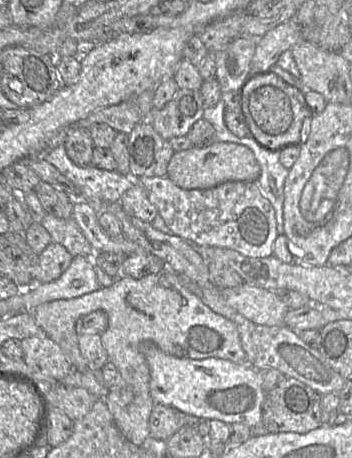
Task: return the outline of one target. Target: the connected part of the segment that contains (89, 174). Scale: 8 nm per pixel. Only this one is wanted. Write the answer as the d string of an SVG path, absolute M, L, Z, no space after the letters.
M64 145L46 151L42 158L54 166L89 198L106 203L120 201L125 191L134 185L135 180L117 171L98 169L93 165L79 166L67 156Z

